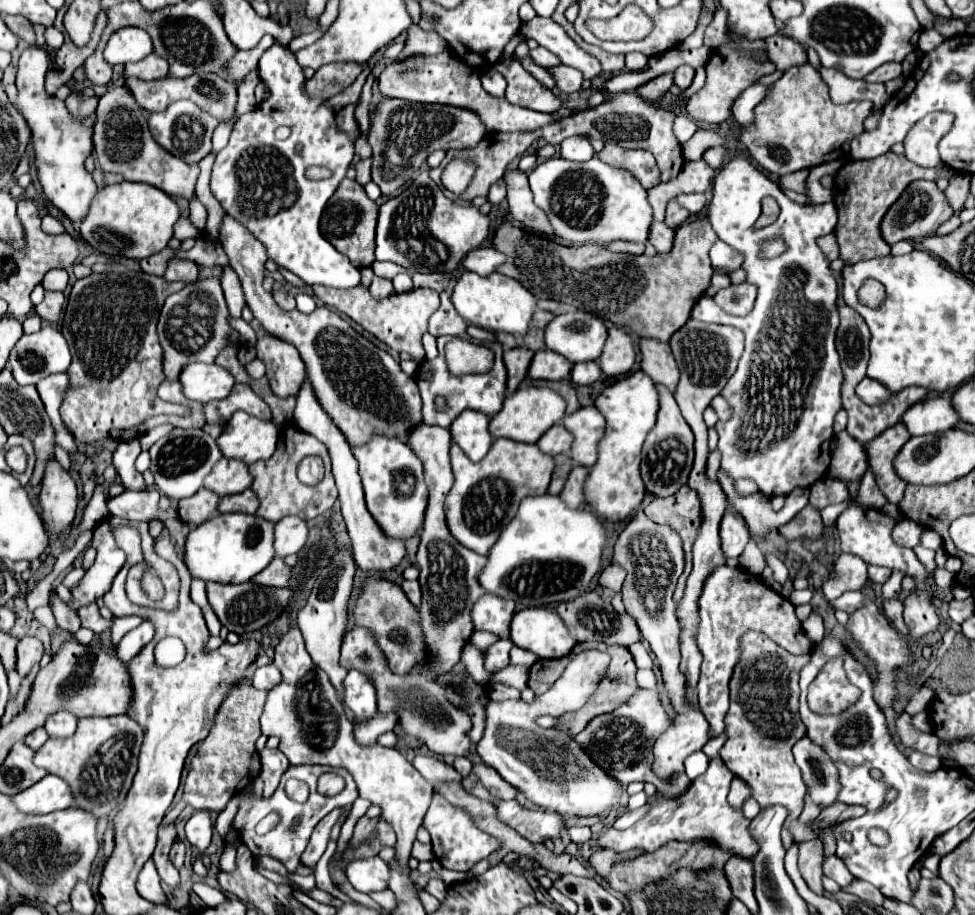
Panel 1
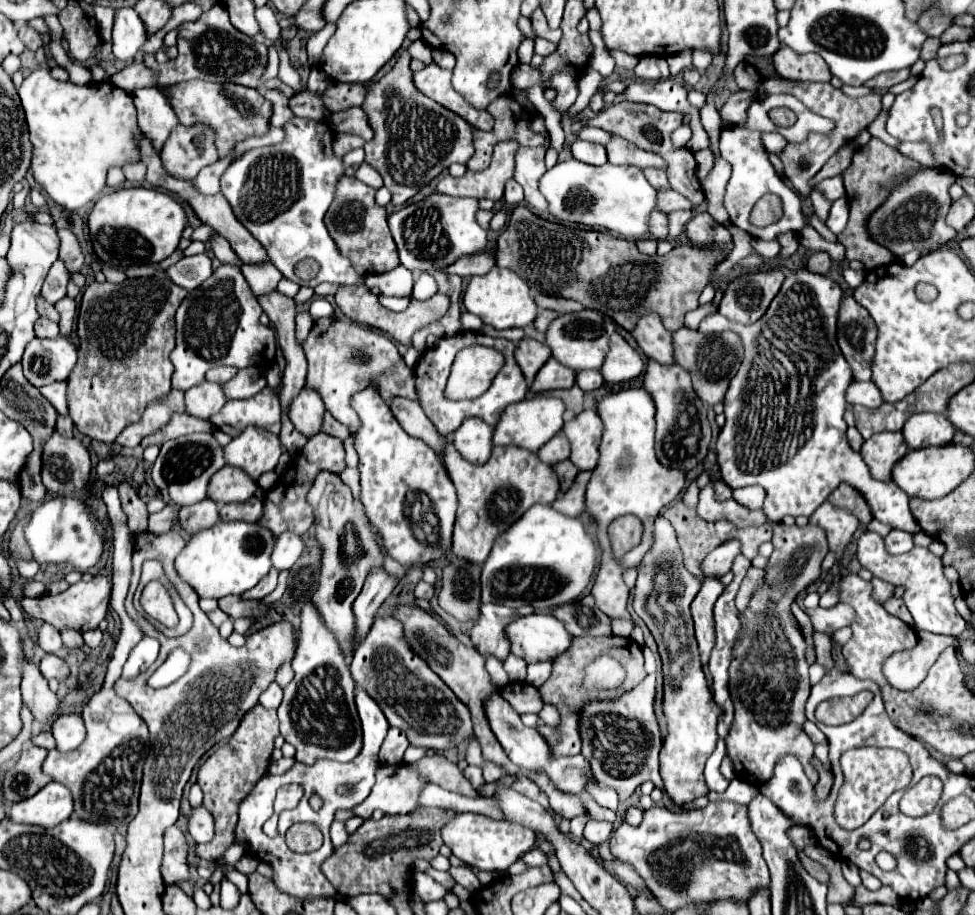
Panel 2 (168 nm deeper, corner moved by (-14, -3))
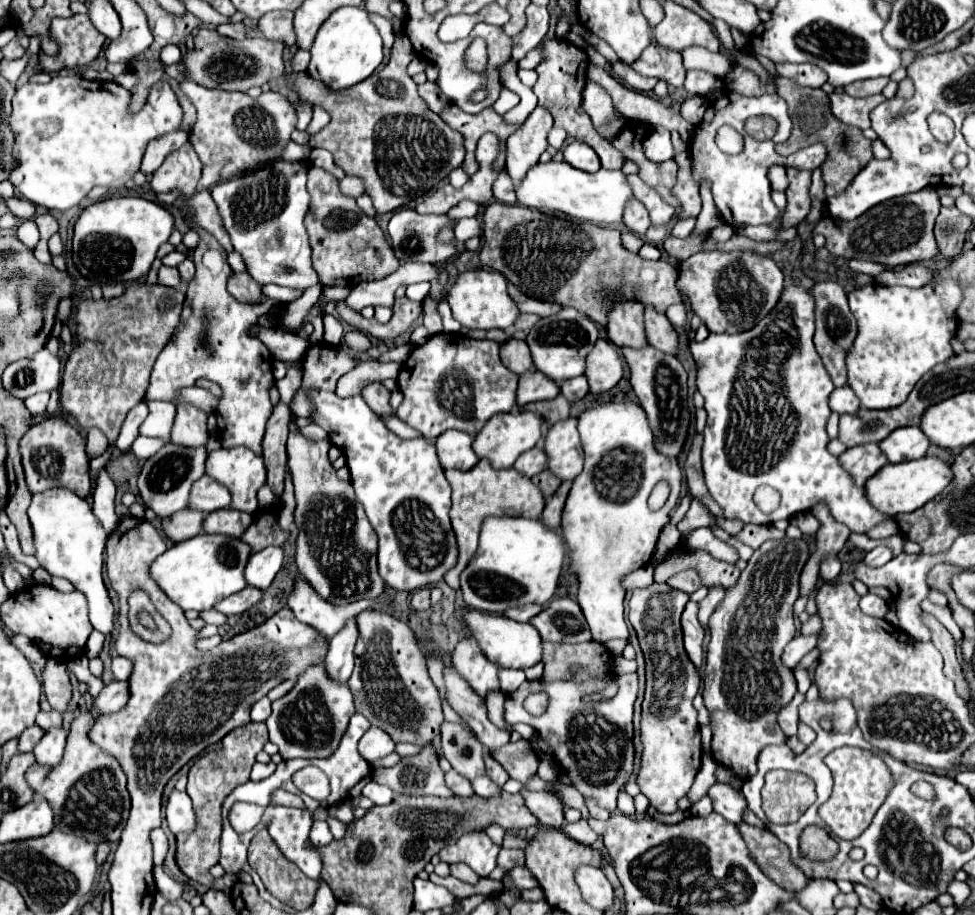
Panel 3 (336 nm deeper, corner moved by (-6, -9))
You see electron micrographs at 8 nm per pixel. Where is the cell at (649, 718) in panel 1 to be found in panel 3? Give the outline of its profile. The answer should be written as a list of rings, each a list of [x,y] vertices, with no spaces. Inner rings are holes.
[[[619,675],[619,683],[621,683],[621,689],[613,699],[605,699],[605,701],[597,701],[597,703],[581,701],[579,699],[579,685],[583,685],[583,683],[573,683],[573,681],[555,681],[555,683],[543,683],[543,679],[525,681],[517,691],[505,695],[505,719],[509,723],[521,721],[521,723],[531,725],[537,731],[537,735],[549,743],[549,747],[553,749],[555,763],[561,767],[563,773],[567,773],[567,777],[571,779],[571,785],[577,791],[581,791],[585,797],[597,799],[597,805],[607,809],[609,813],[615,811],[617,793],[623,789],[625,781],[633,773],[633,741],[631,739],[633,739],[633,703],[637,699],[637,677],[633,683],[633,681],[625,681]],[[531,691],[549,693],[549,707],[541,717],[533,717],[523,709],[523,699]]]

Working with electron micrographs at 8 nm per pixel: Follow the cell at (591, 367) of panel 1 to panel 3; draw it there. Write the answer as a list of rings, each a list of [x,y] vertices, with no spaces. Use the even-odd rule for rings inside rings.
[[[583,375],[563,381],[563,383],[559,385],[559,389],[561,389],[561,395],[563,395],[567,401],[571,401],[571,403],[583,399],[583,397],[589,393],[589,385],[587,385],[587,379],[585,379]]]

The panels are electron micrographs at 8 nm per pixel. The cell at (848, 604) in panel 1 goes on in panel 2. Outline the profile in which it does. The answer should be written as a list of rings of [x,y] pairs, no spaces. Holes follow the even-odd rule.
[[[837,603],[831,609],[823,609],[823,607],[815,607],[815,609],[805,609],[805,613],[811,617],[813,627],[817,631],[823,631],[827,635],[835,633],[841,627],[851,625],[851,621],[855,619],[855,611],[847,605],[847,603]]]

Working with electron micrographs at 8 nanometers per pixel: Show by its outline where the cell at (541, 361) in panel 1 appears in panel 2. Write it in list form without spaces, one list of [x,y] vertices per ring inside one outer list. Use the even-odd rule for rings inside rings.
[[[551,357],[547,365],[539,369],[531,389],[539,393],[539,391],[549,391],[549,389],[571,389],[573,385],[575,385],[575,371],[567,369],[555,357]]]

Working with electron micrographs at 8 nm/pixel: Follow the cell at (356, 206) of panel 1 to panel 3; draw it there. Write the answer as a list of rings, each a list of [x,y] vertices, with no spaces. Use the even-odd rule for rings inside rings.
[[[311,167],[307,175],[307,191],[311,195],[311,207],[305,215],[305,229],[313,251],[313,269],[317,271],[321,285],[355,287],[363,281],[383,279],[399,267],[377,221],[367,217],[353,197],[339,191],[339,181],[331,173]]]

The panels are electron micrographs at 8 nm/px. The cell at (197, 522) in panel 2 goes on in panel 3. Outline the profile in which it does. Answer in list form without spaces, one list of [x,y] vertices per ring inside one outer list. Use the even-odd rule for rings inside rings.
[[[181,509],[171,517],[163,519],[163,533],[167,539],[173,543],[191,539],[203,531],[203,513],[201,511],[191,511],[191,509]]]

